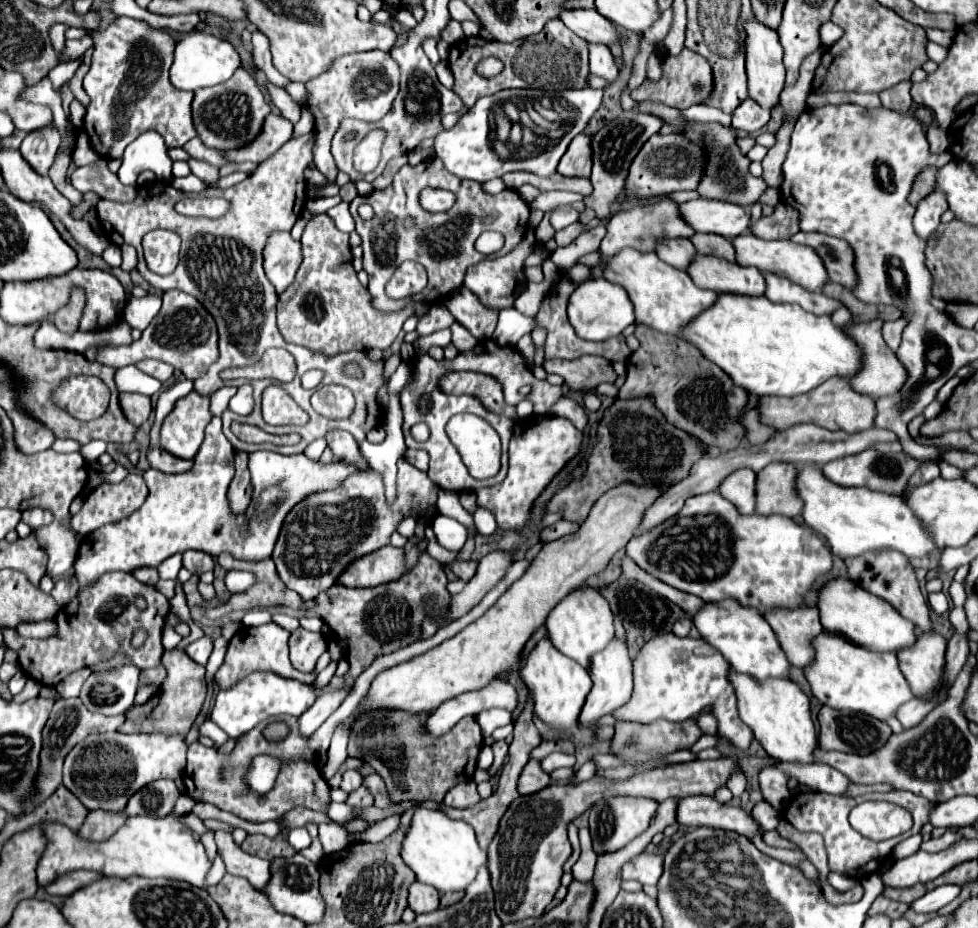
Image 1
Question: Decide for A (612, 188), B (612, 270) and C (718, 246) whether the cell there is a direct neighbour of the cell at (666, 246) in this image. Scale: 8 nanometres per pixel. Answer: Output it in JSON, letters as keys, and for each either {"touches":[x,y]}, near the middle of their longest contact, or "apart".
{"A":"apart","B":{"touches":[668,263]},"C":{"touches":[693,244]}}

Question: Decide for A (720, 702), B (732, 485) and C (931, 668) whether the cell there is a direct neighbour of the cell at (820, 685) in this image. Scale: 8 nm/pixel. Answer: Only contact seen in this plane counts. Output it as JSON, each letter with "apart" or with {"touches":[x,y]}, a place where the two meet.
{"A":"apart","B":"apart","C":{"touches":[902,674]}}

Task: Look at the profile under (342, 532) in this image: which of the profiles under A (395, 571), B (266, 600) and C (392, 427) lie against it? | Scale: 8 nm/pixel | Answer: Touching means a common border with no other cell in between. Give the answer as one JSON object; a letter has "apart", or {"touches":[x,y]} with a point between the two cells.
{"A":{"touches":[359,557]},"B":{"touches":[283,581]},"C":{"touches":[383,483]}}

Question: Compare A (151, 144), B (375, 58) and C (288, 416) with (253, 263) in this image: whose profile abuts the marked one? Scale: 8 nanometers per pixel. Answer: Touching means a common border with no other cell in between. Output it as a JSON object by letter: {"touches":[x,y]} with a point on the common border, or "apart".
{"A":{"touches":[162,181]},"B":{"touches":[311,148]},"C":{"touches":[296,402]}}

